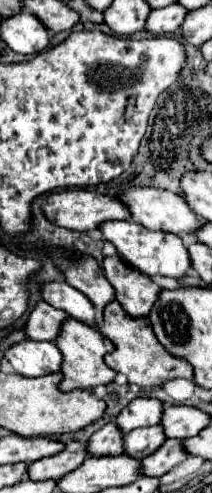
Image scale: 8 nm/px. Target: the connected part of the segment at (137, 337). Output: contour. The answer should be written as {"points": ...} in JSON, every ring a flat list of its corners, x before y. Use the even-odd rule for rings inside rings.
{"points":[[109,302,103,310,103,322,95,326,97,332,103,332,103,336,107,340,111,340,115,344,115,350,111,354,105,356,105,364,109,368,113,368,115,372,121,372,127,376,129,384,141,386,141,388,149,388,149,386,159,386,167,380,173,378,193,378,191,366,183,360,183,358,175,358,171,356,161,344,159,340,155,340,155,334,151,332,151,324,147,318,131,318,127,316,121,308,119,302]]}

